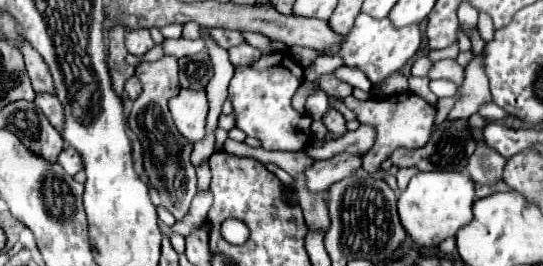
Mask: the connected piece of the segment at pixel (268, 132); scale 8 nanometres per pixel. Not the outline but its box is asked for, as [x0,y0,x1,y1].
[228,52,312,152]

